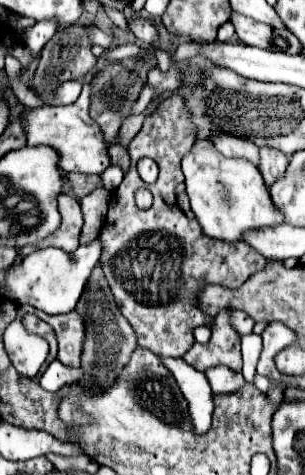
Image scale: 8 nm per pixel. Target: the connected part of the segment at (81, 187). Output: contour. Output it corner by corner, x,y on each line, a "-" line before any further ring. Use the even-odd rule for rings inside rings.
65,174
65,180
69,182
69,186
77,198
87,196
95,186
101,186
101,178
97,174
77,174
77,176

